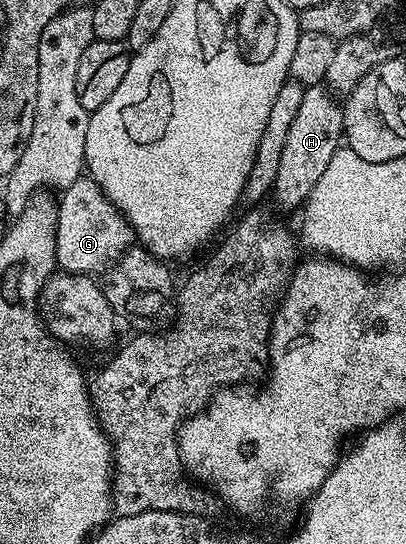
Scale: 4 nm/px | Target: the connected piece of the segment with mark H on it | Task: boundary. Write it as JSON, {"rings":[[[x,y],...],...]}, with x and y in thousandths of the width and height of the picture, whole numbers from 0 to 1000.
{"rings":[[[800,156],[756,158],[749,186],[729,206],[719,237],[709,241],[670,351],[670,364],[700,384],[732,388],[751,373],[768,346],[778,346],[778,331],[788,331],[791,320],[808,311],[818,287],[828,287],[828,279],[845,267],[852,237],[845,189]]]}

